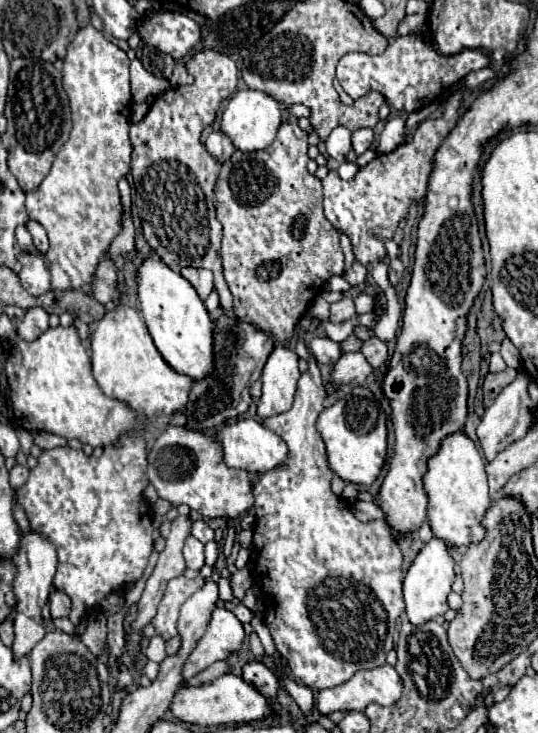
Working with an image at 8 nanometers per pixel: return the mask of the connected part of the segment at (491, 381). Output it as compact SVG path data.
M506 369L506 371L500 371L500 373L488 373L486 379L484 379L484 385L482 385L482 391L484 391L484 405L490 407L494 403L494 399L498 397L498 393L508 385L512 383L516 377L516 371L514 369Z

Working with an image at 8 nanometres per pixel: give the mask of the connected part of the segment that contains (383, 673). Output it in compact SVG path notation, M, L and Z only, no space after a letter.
M388 663L372 669L372 671L358 671L354 673L346 683L336 685L332 689L322 689L318 693L316 699L316 709L322 715L334 713L334 711L364 711L370 703L378 703L378 705L394 705L394 701L398 701L398 697L402 697L402 679L398 677L396 669Z

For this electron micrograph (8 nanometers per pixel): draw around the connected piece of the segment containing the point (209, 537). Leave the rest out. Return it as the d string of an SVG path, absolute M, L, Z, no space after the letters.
M196 519L196 521L194 521L192 535L194 535L198 541L202 541L202 543L214 541L214 531L212 531L212 527L210 527L204 519Z

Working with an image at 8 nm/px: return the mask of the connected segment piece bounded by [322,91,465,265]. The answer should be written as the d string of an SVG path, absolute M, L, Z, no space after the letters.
M452 92L452 95L448 95L448 99L442 102L442 117L422 121L412 139L404 141L390 153L374 157L366 167L360 167L360 171L350 181L340 179L338 171L330 171L328 177L322 181L326 219L336 229L348 235L358 263L380 263L386 257L384 241L394 237L398 223L408 215L410 203L424 203L428 177L434 169L434 155L440 143L456 127L463 113L462 93Z

